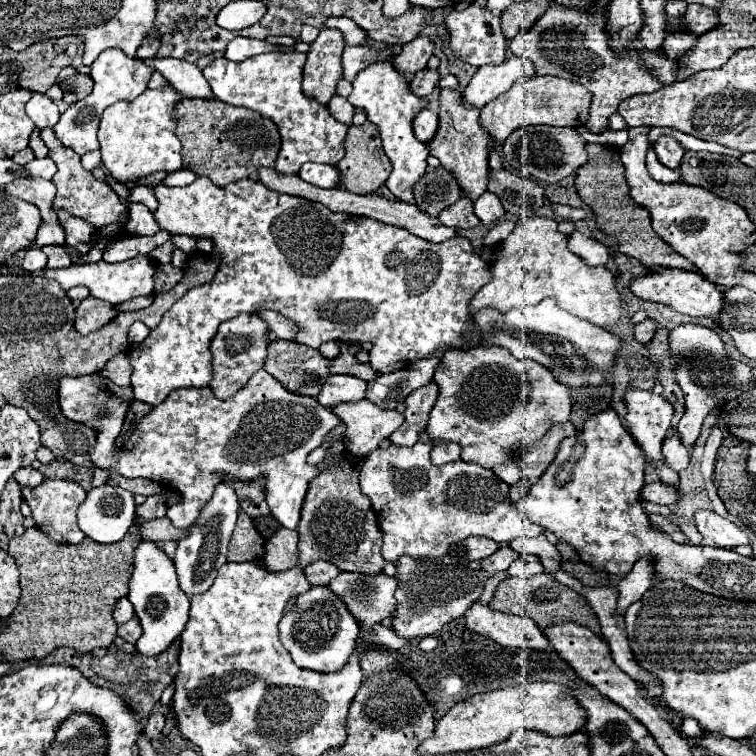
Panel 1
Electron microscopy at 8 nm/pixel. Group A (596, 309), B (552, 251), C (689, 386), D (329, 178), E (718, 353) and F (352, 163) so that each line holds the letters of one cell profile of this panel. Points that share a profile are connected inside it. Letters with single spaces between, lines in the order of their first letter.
A B
C E
D
F

